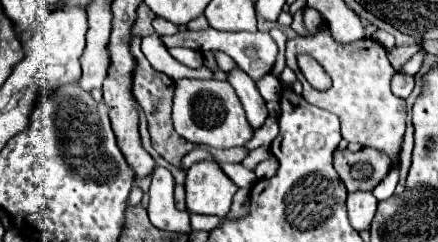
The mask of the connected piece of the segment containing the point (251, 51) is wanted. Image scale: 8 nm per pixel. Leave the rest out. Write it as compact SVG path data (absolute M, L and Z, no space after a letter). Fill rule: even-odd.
M207 28L201 32L177 32L173 36L163 36L165 46L187 46L187 48L195 48L201 52L207 50L223 50L225 54L229 54L237 66L241 66L241 70L245 70L245 74L249 74L253 80L261 80L263 76L267 76L273 68L273 62L277 58L277 44L273 42L273 38L269 34L263 32L219 32L215 28Z

